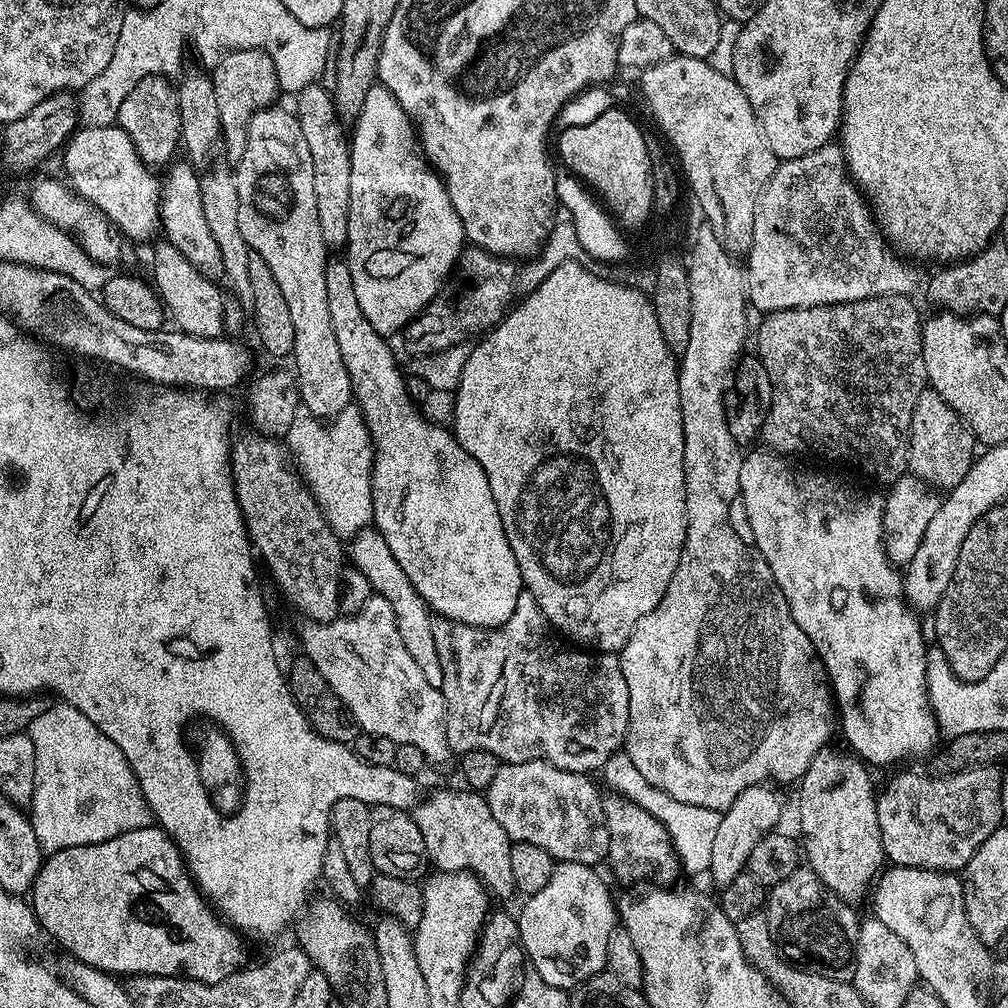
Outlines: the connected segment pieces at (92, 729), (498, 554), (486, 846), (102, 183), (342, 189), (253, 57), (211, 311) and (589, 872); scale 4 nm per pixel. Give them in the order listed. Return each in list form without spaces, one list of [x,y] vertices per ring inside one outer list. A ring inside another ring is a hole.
[[[67,702],[57,705],[57,708],[45,707],[30,727],[34,742],[34,798],[30,805],[30,819],[41,853],[106,842],[123,832],[149,827],[154,820],[152,811],[148,809],[134,770],[130,762],[126,762],[122,750],[102,734],[86,714]]]
[[[329,259],[326,266],[326,302],[330,302],[330,322],[334,326],[334,338],[338,338],[338,350],[342,350],[342,362],[346,362],[346,370],[352,379],[352,394],[355,403],[364,415],[364,424],[372,436],[372,519],[374,527],[386,538],[386,546],[390,546],[390,554],[398,558],[398,566],[406,570],[406,578],[414,582],[416,589],[428,604],[429,609],[437,617],[452,619],[456,623],[469,624],[478,628],[496,628],[506,622],[518,605],[521,592],[525,591],[524,579],[518,566],[518,558],[514,558],[514,550],[510,550],[510,542],[506,538],[506,530],[502,518],[498,514],[498,502],[494,502],[494,494],[490,490],[490,482],[486,478],[486,470],[478,466],[478,462],[460,443],[447,427],[434,424],[421,415],[421,409],[408,397],[408,388],[404,385],[404,376],[396,365],[396,356],[392,353],[389,341],[376,332],[368,319],[362,314],[358,300],[354,298],[354,278],[348,269],[347,259]]]
[[[461,789],[438,790],[428,798],[423,797],[413,809],[427,859],[433,861],[439,871],[473,872],[490,890],[513,889],[515,882],[510,859],[513,842],[494,818],[487,799],[477,791]]]
[[[118,126],[106,128],[81,127],[72,133],[67,144],[62,149],[64,156],[64,172],[67,183],[76,195],[83,200],[89,200],[115,227],[124,233],[129,241],[148,240],[161,227],[160,197],[162,195],[161,177],[156,177],[151,167],[145,164],[138,154],[130,134]]]
[[[323,83],[307,84],[301,92],[295,93],[294,111],[298,122],[302,126],[302,135],[306,138],[306,147],[310,149],[310,162],[314,162],[314,203],[318,205],[318,227],[322,229],[322,238],[330,250],[343,249],[348,243],[348,230],[350,228],[350,138],[346,133],[345,125],[336,113],[332,101],[331,91],[323,88]]]
[[[257,48],[228,52],[211,69],[210,77],[217,98],[218,118],[221,119],[222,148],[228,151],[227,159],[235,162],[242,158],[242,150],[246,150],[246,130],[250,118],[255,112],[269,107],[280,92],[274,62],[268,53]]]
[[[161,242],[152,252],[151,283],[156,289],[164,311],[170,317],[177,329],[198,338],[211,340],[223,337],[224,332],[224,296],[221,285],[215,279],[206,277],[186,262],[186,254],[173,244]],[[216,283],[218,285],[216,285]],[[220,288],[221,292],[220,293]],[[224,295],[224,296],[223,296]]]
[[[568,860],[564,864],[564,892],[545,890],[527,897],[524,909],[518,912],[520,937],[524,943],[524,953],[529,962],[542,974],[542,982],[571,990],[583,980],[589,980],[605,971],[608,962],[608,943],[618,928],[617,901],[608,893],[604,880],[588,864]]]

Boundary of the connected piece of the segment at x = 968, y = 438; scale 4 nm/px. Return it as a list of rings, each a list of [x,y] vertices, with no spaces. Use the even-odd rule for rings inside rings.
[[[931,390],[923,391],[914,406],[908,440],[912,451],[910,466],[913,475],[933,489],[941,488],[941,493],[944,494],[962,482],[978,452],[978,441],[971,428],[938,393]]]

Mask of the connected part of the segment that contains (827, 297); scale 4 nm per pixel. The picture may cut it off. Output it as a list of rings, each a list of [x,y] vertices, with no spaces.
[[[829,142],[818,150],[810,150],[810,154],[802,154],[802,158],[790,158],[777,163],[774,174],[770,182],[764,187],[764,192],[756,204],[756,217],[754,218],[754,238],[750,250],[746,253],[748,268],[746,264],[746,296],[751,307],[760,311],[760,314],[769,312],[781,312],[787,308],[813,308],[819,304],[845,304],[846,302],[858,302],[859,300],[869,300],[875,296],[907,296],[913,295],[920,276],[916,273],[917,265],[898,255],[897,249],[893,248],[884,239],[884,233],[880,231],[871,207],[859,186],[852,180],[852,175],[848,173],[848,163],[844,160],[844,149],[839,143]]]

